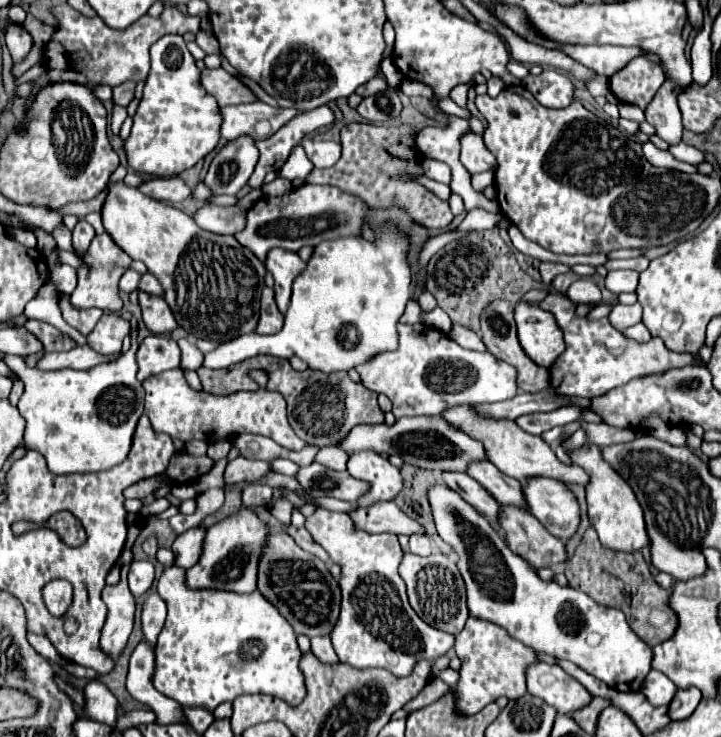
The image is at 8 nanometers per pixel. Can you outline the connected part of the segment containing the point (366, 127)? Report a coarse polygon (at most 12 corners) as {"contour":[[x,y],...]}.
{"contour":[[373,123],[343,127],[359,161],[314,168],[371,207],[399,203],[415,221],[445,229],[449,203],[413,181],[415,131]]}

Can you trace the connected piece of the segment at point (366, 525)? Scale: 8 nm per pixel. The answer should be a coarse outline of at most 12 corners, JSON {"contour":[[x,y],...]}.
{"contour":[[391,501],[349,511],[367,533],[425,533]]}

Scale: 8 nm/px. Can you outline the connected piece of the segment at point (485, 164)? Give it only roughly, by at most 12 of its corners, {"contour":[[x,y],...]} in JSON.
{"contour":[[475,131],[461,137],[461,163],[469,173],[495,167]]}

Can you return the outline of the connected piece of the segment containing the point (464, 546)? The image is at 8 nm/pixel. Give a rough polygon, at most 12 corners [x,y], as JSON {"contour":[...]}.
{"contour":[[427,489],[471,615],[639,691],[619,609],[539,579],[459,493]]}

